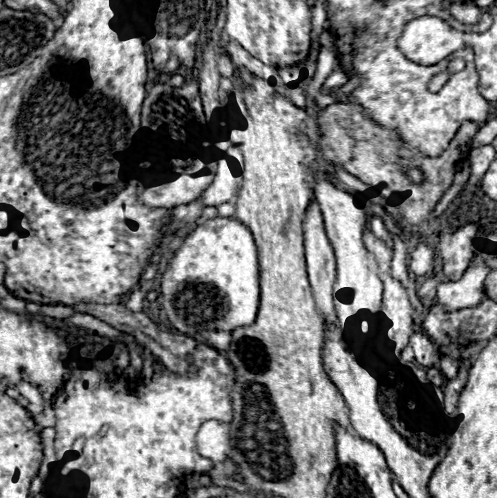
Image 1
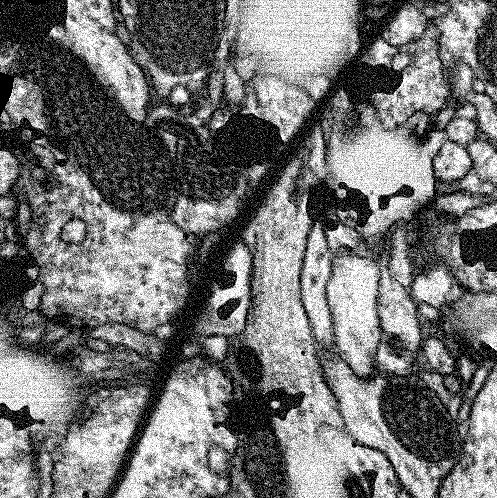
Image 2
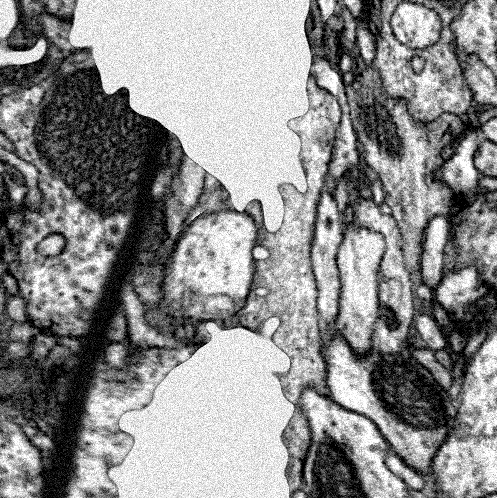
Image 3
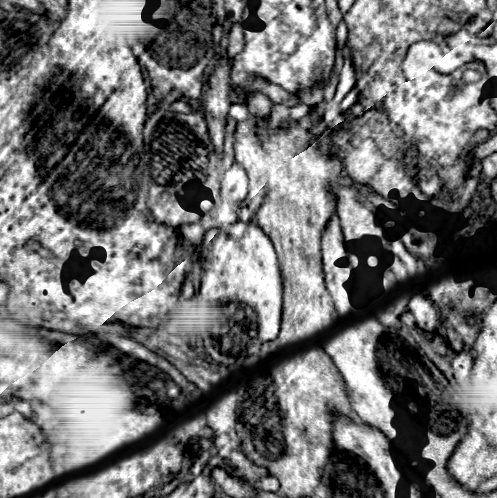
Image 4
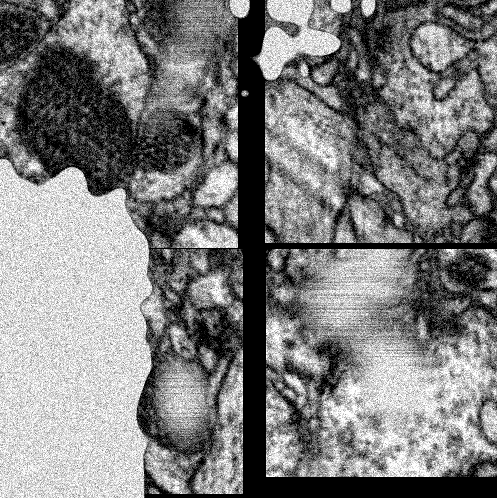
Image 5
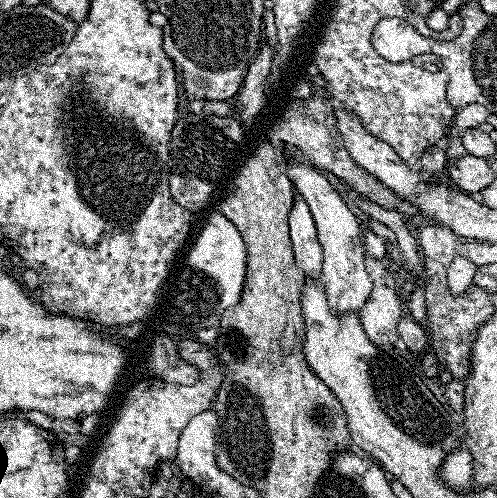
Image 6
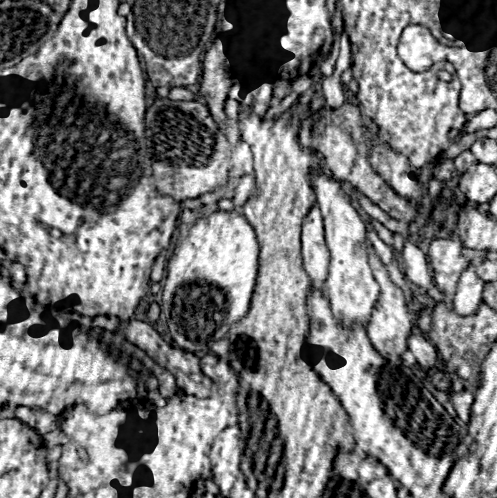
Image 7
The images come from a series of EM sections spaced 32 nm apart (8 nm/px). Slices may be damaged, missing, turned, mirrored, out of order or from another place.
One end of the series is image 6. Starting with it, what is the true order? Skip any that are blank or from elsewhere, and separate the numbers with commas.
6, 7, 4, 1, 5, 2, 3

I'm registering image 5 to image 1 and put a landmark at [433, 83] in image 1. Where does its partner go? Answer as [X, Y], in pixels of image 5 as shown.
[440, 89]

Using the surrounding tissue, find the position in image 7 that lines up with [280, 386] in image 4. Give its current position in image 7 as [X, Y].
[279, 419]

